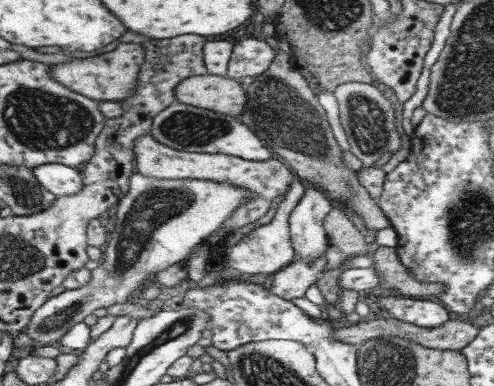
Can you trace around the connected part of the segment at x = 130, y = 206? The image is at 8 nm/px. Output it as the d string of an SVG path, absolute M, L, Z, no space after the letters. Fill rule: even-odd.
M136 171L129 185L128 195L117 205L115 230L103 249L102 263L91 271L92 279L86 287L67 289L43 303L22 336L26 341L37 340L42 346L56 346L74 324L82 323L88 315L92 315L92 311L116 304L128 304L130 297L136 291L142 291L153 274L172 267L174 263L185 262L197 247L231 219L237 209L250 202L250 191L230 183L216 183L206 179L154 179Z

